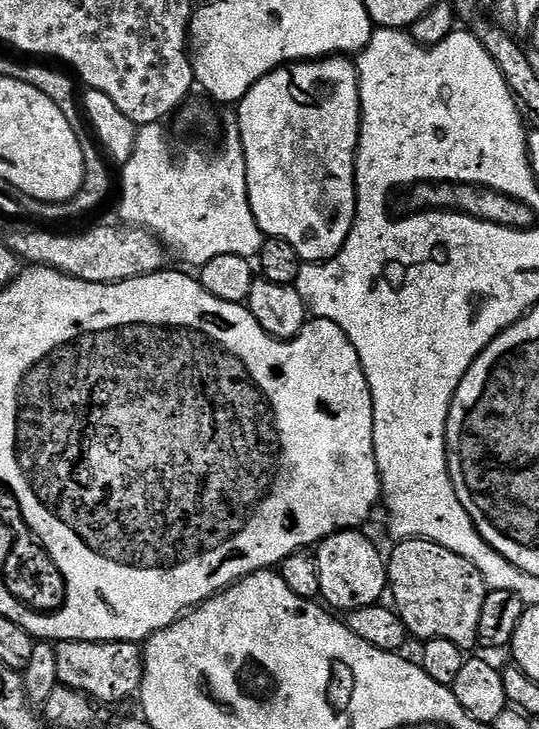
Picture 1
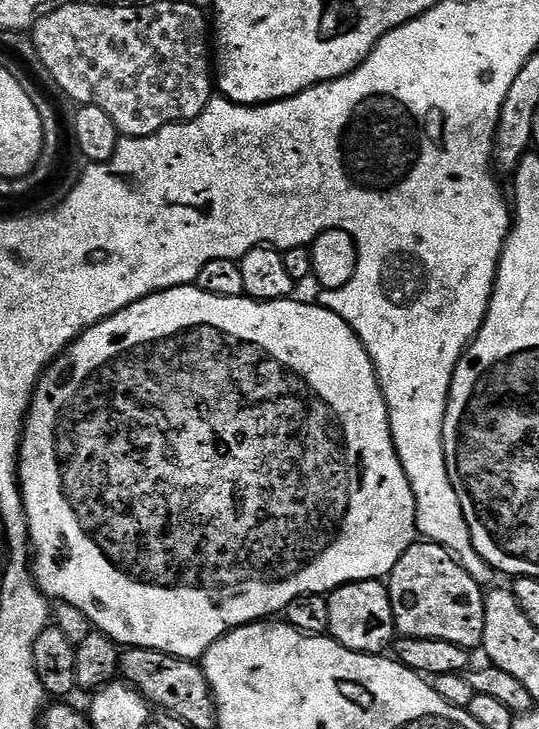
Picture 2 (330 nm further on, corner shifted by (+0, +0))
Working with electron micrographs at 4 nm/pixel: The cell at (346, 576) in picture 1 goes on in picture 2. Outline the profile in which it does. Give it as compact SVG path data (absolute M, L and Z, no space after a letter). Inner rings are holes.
M363 580L353 584L343 584L342 587L330 593L328 605L330 606L328 632L332 639L349 648L351 652L365 652L371 656L384 654L397 639L396 619L387 583L378 580Z

